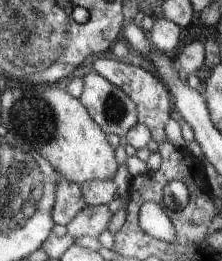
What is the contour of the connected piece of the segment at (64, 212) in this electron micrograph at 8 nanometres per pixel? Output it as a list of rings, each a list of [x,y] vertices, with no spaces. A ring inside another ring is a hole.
[[[64,177],[60,178],[58,190],[56,190],[55,208],[52,212],[56,224],[66,226],[86,206],[83,189],[80,188],[80,185],[70,182]]]

